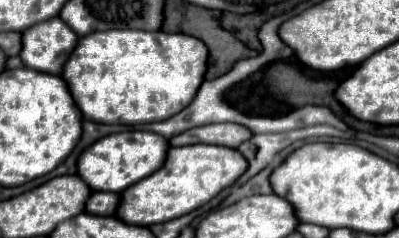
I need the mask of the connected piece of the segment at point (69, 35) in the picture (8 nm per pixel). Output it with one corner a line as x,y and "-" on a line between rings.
48,19
46,23
38,23
22,33
20,59
30,69
62,75
76,43
78,35
74,35
62,19

